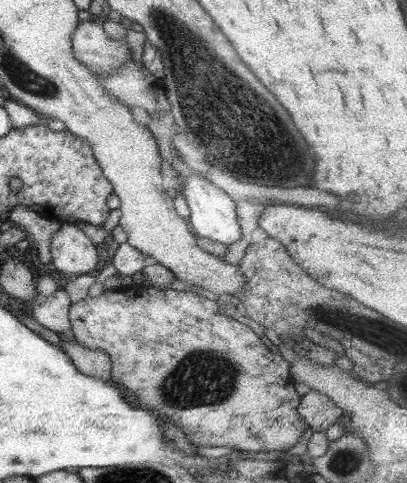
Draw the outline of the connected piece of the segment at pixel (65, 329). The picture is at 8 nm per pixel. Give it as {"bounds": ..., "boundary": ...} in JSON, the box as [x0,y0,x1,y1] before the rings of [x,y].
{"bounds":[31,290,70,334],"boundary":[[[57,290],[51,297],[37,300],[32,308],[31,316],[39,326],[47,330],[57,334],[69,334],[68,308],[70,306],[70,300],[66,292]]]}

